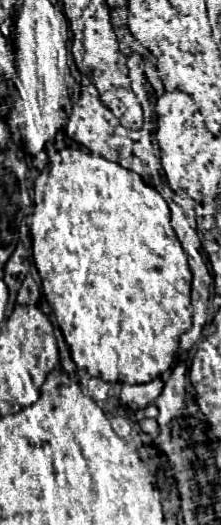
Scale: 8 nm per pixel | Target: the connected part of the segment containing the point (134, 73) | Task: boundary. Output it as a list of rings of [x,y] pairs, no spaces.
[[[131,55],[131,57],[127,59],[127,75],[129,75],[129,79],[131,79],[133,93],[137,93],[137,99],[143,101],[143,107],[145,107],[147,111],[151,111],[151,109],[149,109],[149,101],[147,101],[147,91],[145,91],[145,77],[143,77],[143,71],[141,71],[141,67],[139,67],[139,61],[141,61],[139,55]]]

